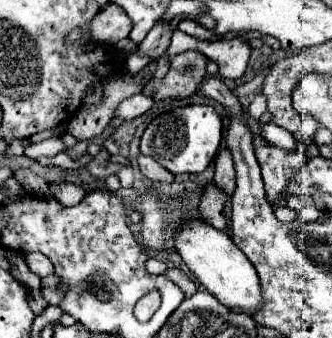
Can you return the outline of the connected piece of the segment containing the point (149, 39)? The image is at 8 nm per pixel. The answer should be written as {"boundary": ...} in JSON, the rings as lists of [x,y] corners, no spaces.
{"boundary":[[[159,19],[155,27],[149,31],[149,35],[145,37],[145,41],[139,45],[139,51],[151,55],[153,59],[159,59],[159,55],[163,55],[163,51],[169,47],[171,33],[173,33],[171,21]]]}

